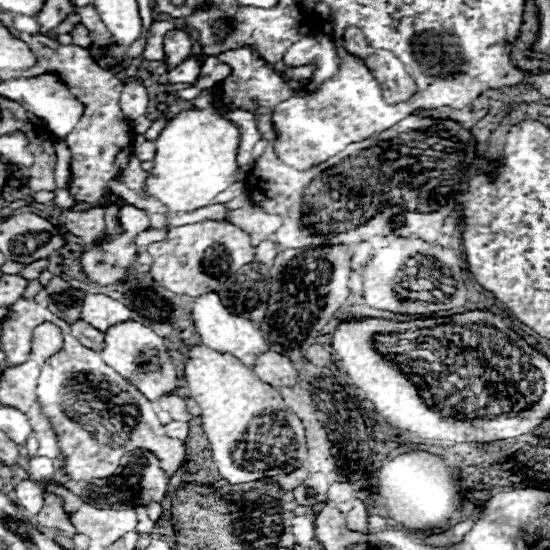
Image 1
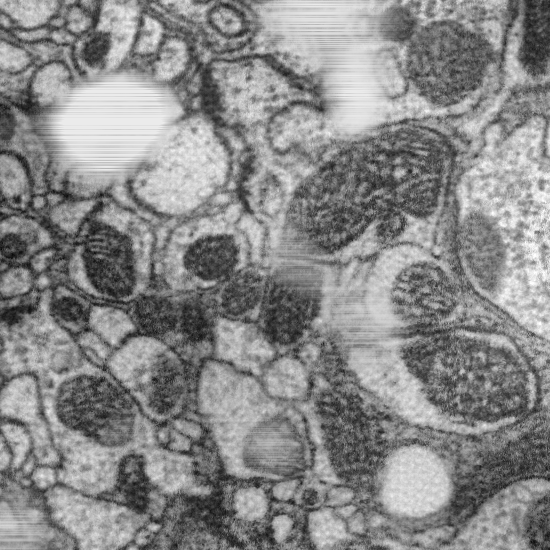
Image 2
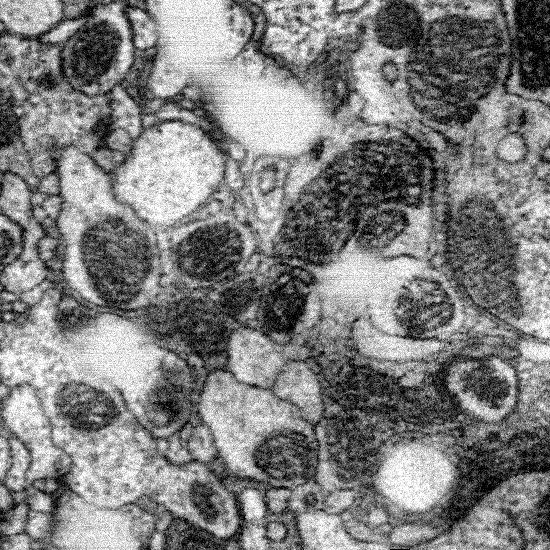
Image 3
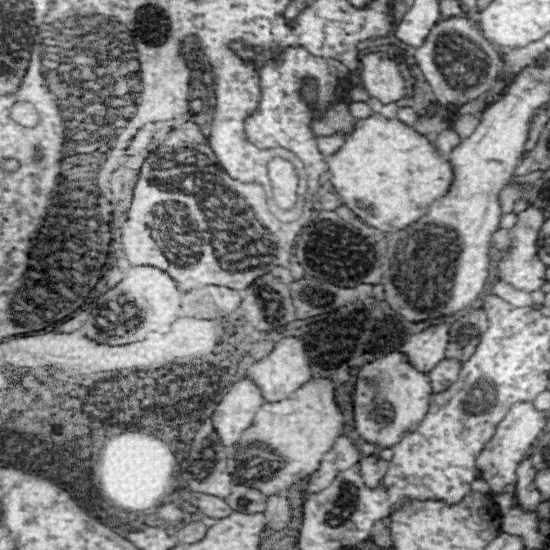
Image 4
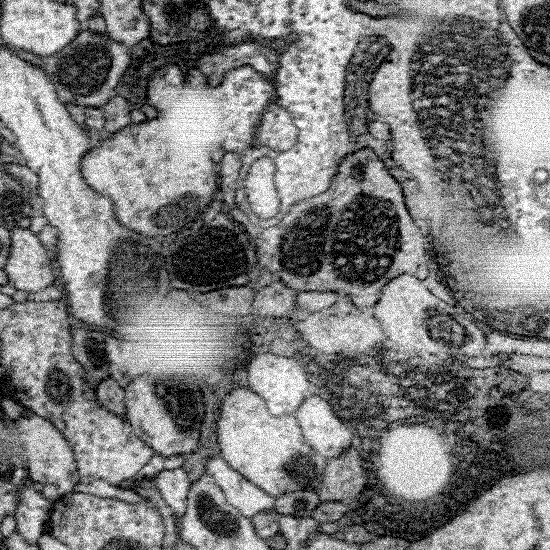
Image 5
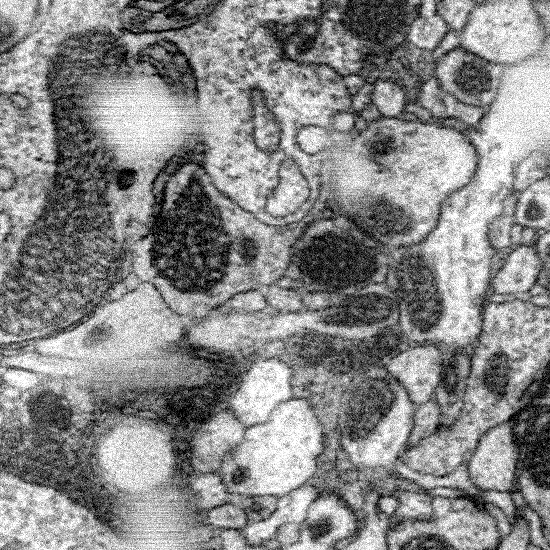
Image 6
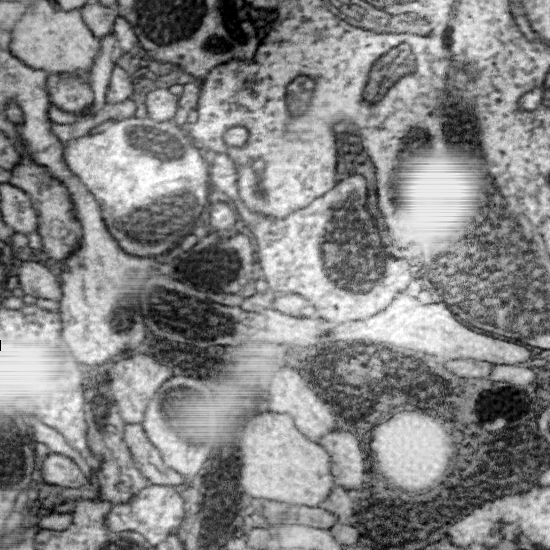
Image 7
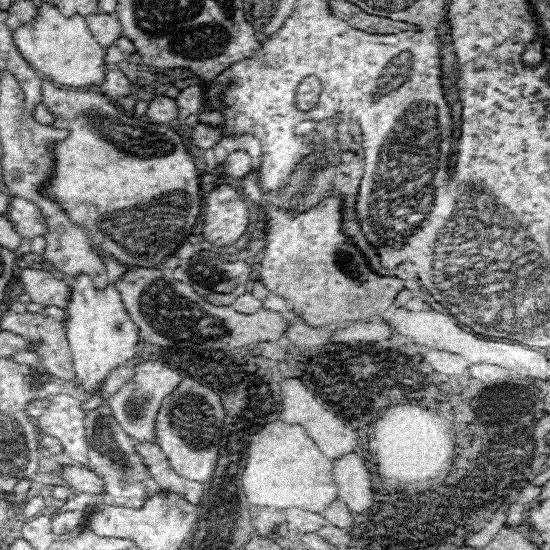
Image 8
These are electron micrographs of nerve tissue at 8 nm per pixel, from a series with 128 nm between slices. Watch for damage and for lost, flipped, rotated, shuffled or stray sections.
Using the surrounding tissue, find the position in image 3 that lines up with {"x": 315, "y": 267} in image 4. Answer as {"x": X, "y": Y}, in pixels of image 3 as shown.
{"x": 234, "y": 267}

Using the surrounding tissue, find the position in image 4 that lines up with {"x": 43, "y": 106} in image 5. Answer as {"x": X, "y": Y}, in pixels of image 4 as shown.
{"x": 506, "y": 106}

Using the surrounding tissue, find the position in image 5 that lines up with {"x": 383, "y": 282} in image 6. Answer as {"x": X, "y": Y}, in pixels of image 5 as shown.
{"x": 166, "y": 282}

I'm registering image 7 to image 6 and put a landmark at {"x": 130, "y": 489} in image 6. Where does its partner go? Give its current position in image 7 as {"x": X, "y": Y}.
{"x": 419, "y": 489}

